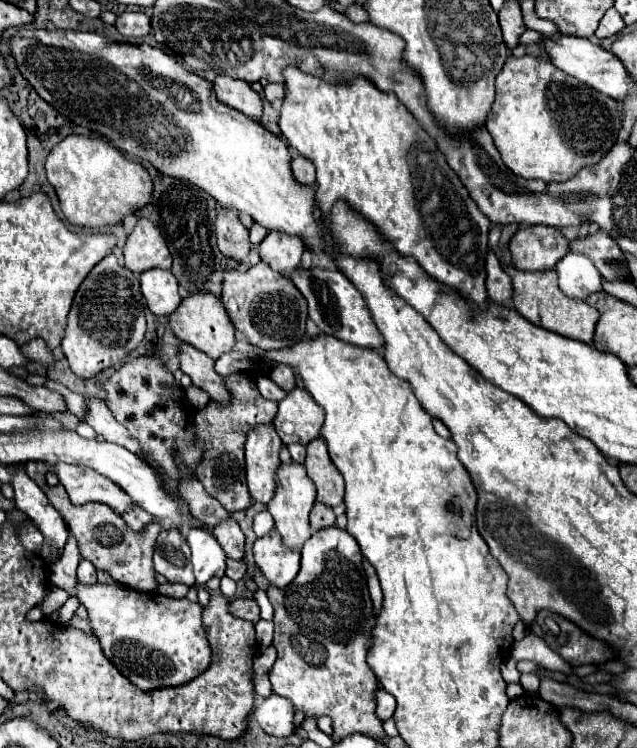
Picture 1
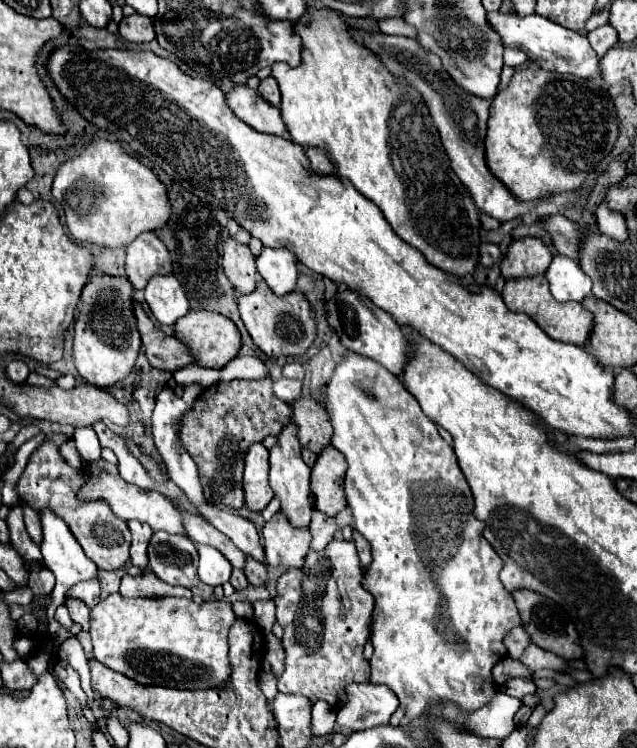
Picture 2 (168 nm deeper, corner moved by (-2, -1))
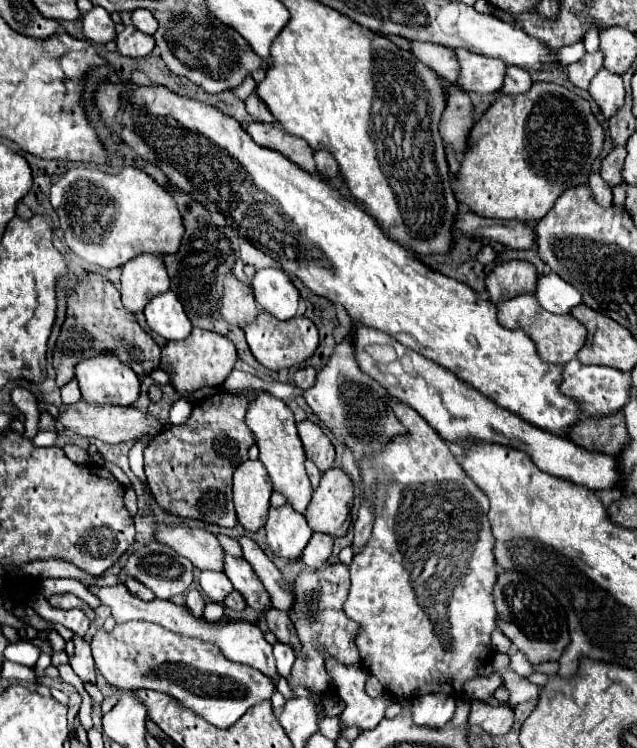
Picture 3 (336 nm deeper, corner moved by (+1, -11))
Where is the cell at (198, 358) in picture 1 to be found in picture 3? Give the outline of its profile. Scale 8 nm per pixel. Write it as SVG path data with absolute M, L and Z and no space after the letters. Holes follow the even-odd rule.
M88 273L86 281L76 281L72 291L66 295L66 321L60 329L52 365L56 371L56 385L62 387L74 379L74 367L80 359L100 355L100 351L112 351L122 363L128 363L138 375L148 375L160 365L160 347L154 339L138 325L132 313L128 313L120 301L120 291L102 275Z

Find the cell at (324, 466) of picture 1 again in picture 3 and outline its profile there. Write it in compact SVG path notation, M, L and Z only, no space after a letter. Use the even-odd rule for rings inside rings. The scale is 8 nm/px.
M328 469L322 473L320 485L312 495L312 501L306 509L306 521L312 531L326 533L332 537L346 535L350 523L346 523L350 515L354 499L354 487L350 477L340 469Z

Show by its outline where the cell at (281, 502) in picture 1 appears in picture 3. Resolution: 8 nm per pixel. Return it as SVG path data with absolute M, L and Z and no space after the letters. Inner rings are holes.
M246 389L246 391L242 391L242 395L248 397L248 411L246 411L244 419L246 419L246 425L256 439L256 445L260 449L258 459L264 463L264 467L274 483L274 491L286 495L288 503L298 513L304 513L310 499L312 499L314 489L310 487L310 479L308 479L306 469L304 469L306 455L302 449L290 407L282 399L278 399L270 393L264 393L264 391L256 393L254 389Z

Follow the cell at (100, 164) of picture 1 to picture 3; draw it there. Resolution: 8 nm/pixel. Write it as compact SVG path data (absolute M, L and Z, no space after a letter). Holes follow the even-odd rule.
M124 167L118 175L100 169L70 169L50 191L66 245L84 261L104 269L122 267L140 253L174 255L184 237L182 215L172 195L150 175Z

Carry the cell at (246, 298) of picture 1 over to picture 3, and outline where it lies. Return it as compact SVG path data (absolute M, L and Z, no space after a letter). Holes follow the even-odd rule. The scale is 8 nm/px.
M260 313L258 319L244 329L246 341L250 345L252 355L258 363L262 363L270 371L290 369L294 365L302 365L306 359L312 357L312 353L318 347L318 329L316 325L306 317L294 317L290 321L278 321L270 313Z

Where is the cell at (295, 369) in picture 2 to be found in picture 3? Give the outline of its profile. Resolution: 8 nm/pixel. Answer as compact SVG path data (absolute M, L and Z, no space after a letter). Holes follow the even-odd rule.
M302 367L302 369L298 369L298 371L294 373L294 383L296 383L296 387L300 387L300 389L312 387L314 381L316 381L316 369L314 369L314 367Z

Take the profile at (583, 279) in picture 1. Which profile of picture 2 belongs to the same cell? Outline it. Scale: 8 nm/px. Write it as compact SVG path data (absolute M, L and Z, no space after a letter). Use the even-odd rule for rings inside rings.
M557 253L545 275L551 285L551 295L559 301L583 301L591 295L593 283L575 259Z

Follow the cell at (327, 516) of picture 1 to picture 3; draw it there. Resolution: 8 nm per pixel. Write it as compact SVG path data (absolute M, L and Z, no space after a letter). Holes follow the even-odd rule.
M314 533L302 551L302 561L312 569L320 569L324 567L330 553L332 553L332 537L324 533Z

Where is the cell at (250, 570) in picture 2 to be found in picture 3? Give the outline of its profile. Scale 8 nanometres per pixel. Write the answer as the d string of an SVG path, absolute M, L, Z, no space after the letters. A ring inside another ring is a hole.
M270 609L266 613L266 623L268 623L268 629L278 637L280 643L284 643L284 645L288 645L288 647L292 647L296 651L300 641L296 639L296 631L292 627L292 621L284 611Z

